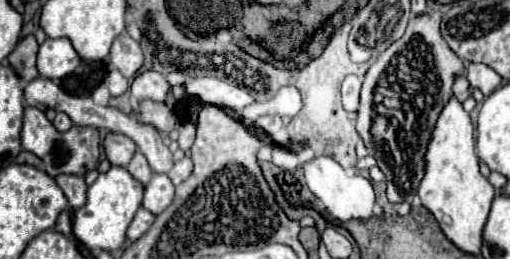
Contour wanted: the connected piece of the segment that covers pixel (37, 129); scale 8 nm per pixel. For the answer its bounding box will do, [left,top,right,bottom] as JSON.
[22,106,100,178]

